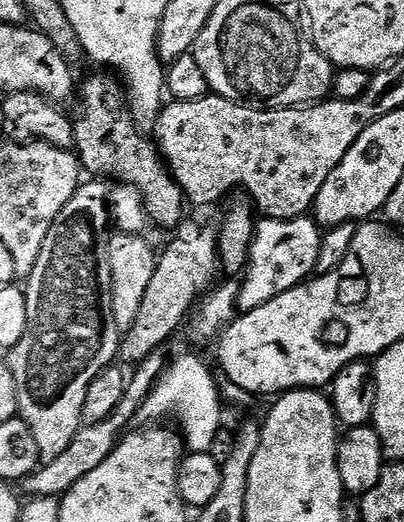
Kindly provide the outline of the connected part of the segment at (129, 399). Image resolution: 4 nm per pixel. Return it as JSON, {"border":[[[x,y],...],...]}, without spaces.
{"border":[[[161,351],[153,352],[146,360],[137,365],[129,373],[124,398],[120,398],[116,410],[112,410],[112,414],[108,414],[108,418],[104,422],[83,425],[82,429],[77,432],[76,438],[72,440],[71,445],[68,446],[67,450],[64,450],[63,454],[60,454],[60,457],[54,458],[48,464],[41,465],[37,471],[21,481],[21,491],[24,490],[32,498],[41,496],[61,497],[80,478],[90,474],[92,470],[96,470],[97,466],[104,462],[104,458],[118,445],[124,431],[130,426],[128,424],[135,421],[138,411],[142,408],[142,403],[146,401],[148,394],[153,390],[155,382],[162,377],[164,367],[162,355]]]}

